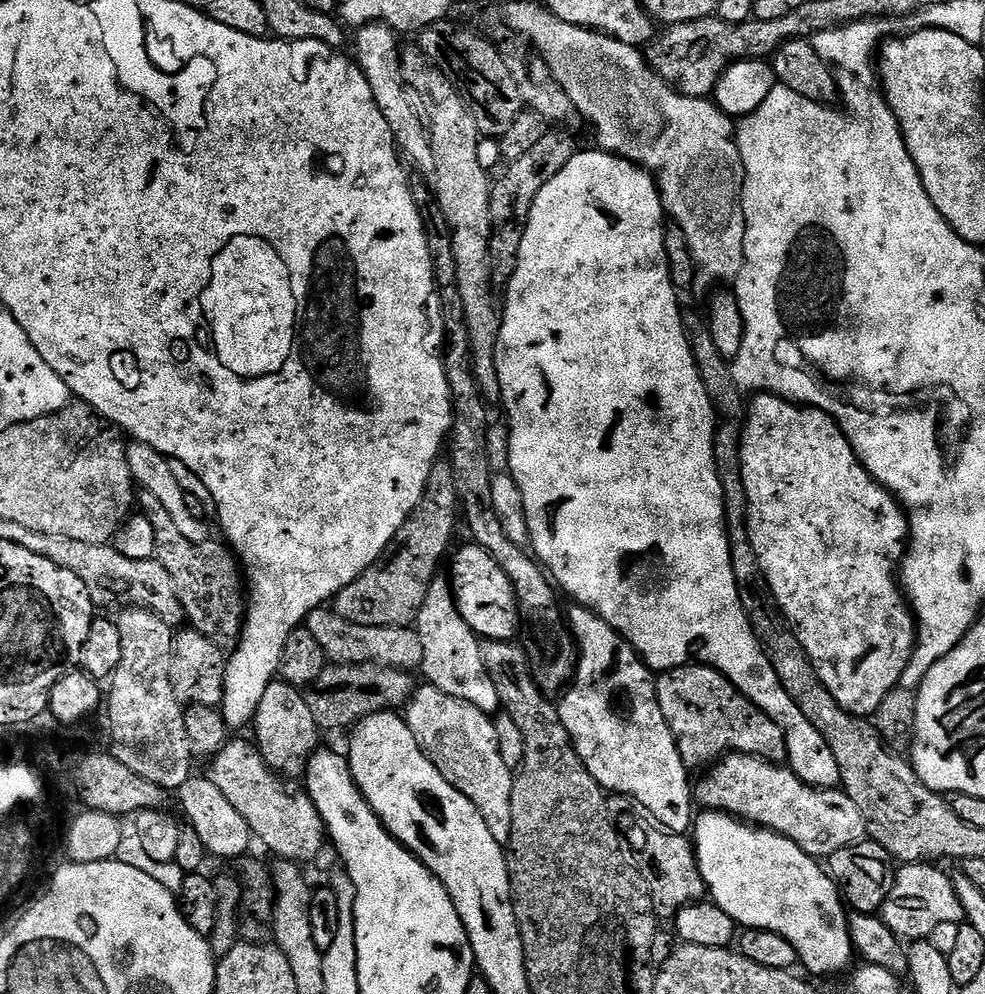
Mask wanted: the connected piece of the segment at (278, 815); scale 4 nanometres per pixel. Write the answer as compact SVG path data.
M231 739L226 747L221 750L211 761L212 766L206 771L206 779L214 783L230 801L230 806L246 819L247 826L252 831L253 837L260 841L274 854L273 857L282 860L291 860L293 863L307 864L315 861L321 848L325 847L327 832L321 815L307 791L294 790L291 792L288 785L278 774L273 772L264 763L263 756L259 753L257 745L246 740Z

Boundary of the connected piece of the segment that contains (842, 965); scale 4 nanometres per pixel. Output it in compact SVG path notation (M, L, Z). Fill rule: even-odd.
M701 811L693 821L692 836L696 861L711 903L726 910L726 914L730 914L730 918L745 929L761 928L782 934L782 938L794 946L796 959L802 968L804 964L805 970L816 976L832 976L835 972L849 971L848 963L854 960L848 929L849 913L832 877L821 865L820 868L816 865L819 863L813 857L805 854L790 838L745 824L724 812Z

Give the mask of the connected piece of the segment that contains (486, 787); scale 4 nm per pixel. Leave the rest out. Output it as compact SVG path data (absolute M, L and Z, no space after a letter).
M425 683L423 687L413 691L412 699L406 705L406 719L414 738L418 738L442 778L474 802L482 818L486 818L486 826L490 826L490 834L494 834L496 841L507 845L514 772L502 762L493 717L465 700L442 694L442 690L433 684Z

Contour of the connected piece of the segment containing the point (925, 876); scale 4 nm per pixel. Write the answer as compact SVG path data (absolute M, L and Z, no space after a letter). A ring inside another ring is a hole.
M921 862L895 869L892 889L878 915L902 942L926 940L942 922L960 924L964 920L964 907L958 902L953 879L936 868L935 863Z

